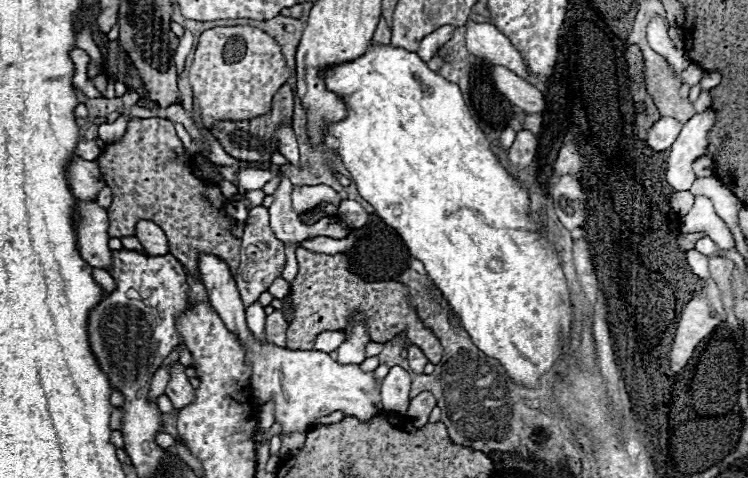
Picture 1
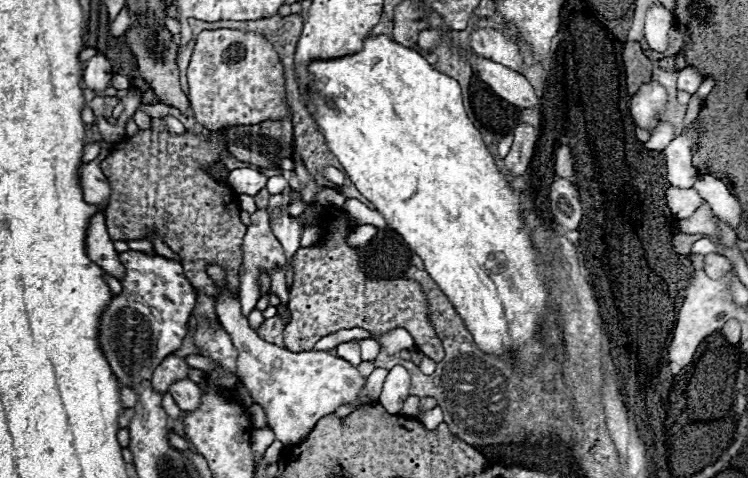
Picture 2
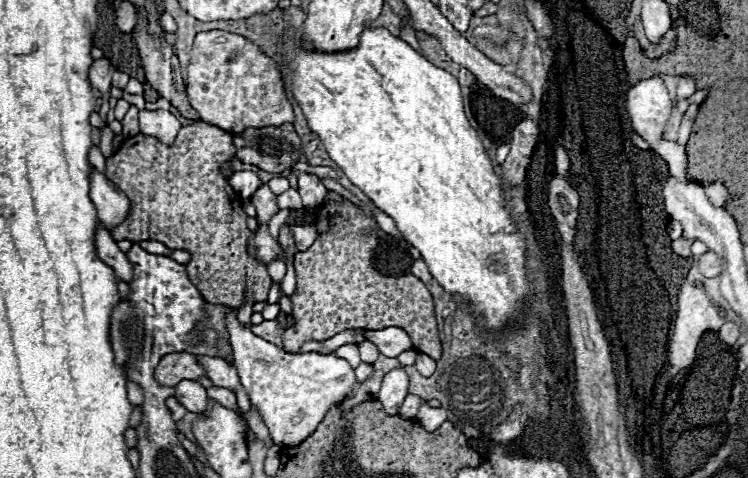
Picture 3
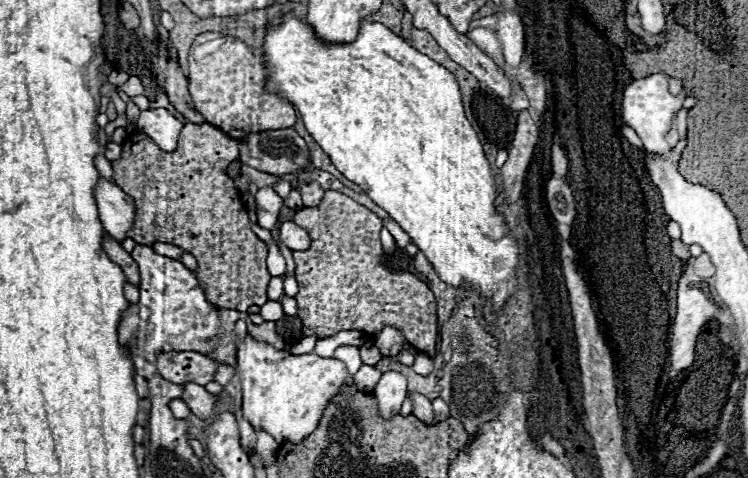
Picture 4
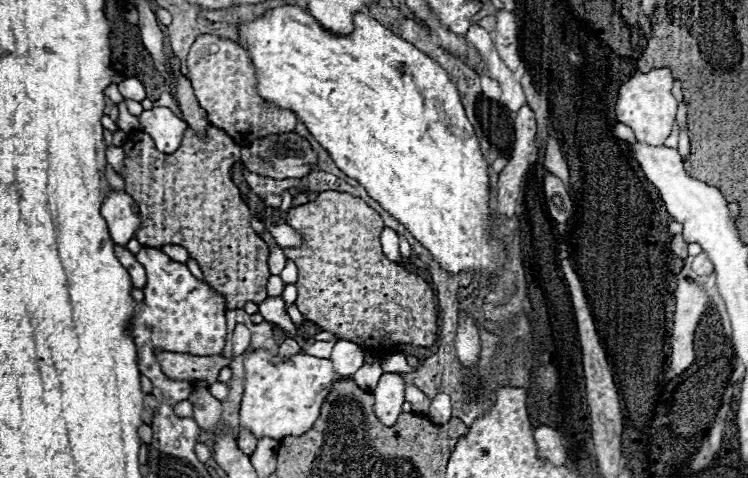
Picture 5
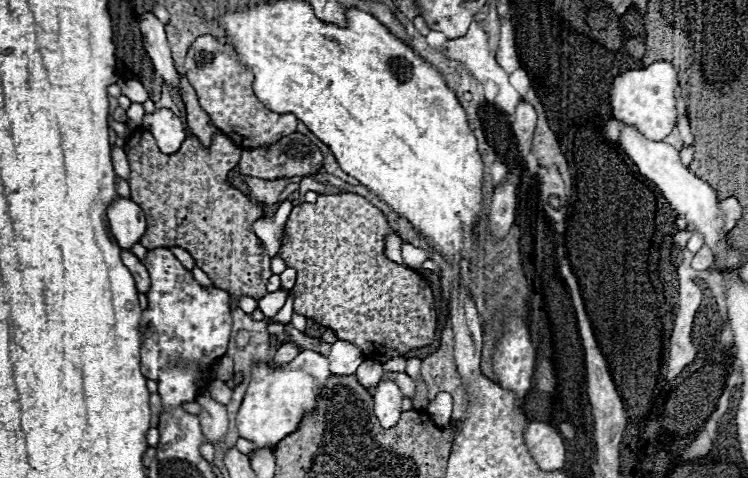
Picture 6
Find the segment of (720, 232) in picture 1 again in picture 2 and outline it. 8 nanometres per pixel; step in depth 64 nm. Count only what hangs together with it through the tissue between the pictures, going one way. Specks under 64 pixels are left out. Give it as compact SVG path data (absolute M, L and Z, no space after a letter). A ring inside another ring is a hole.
M704 204L702 208L696 210L694 216L690 216L688 220L680 220L680 230L686 234L708 234L708 236L718 236L718 226L710 214L708 204Z

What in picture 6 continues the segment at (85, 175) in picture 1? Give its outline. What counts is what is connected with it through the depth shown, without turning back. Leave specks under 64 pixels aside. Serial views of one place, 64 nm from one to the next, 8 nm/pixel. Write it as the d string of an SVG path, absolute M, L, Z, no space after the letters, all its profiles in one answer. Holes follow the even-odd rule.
M118 198L108 206L106 214L110 230L116 236L120 248L132 250L132 246L140 242L146 230L146 218L140 206L128 198Z

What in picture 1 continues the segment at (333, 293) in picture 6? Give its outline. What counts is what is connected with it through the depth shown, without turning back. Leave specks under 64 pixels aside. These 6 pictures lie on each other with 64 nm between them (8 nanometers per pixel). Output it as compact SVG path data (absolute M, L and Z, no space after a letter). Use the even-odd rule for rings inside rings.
M306 248L296 250L298 274L292 282L292 306L294 318L286 330L286 348L290 350L312 350L316 334L326 330L344 330L348 328L354 314L364 316L370 338L374 342L388 342L400 332L406 332L410 342L426 354L432 364L438 364L442 358L440 340L420 322L416 308L412 306L410 288L402 282L364 282L358 274L350 270L348 254L318 254Z

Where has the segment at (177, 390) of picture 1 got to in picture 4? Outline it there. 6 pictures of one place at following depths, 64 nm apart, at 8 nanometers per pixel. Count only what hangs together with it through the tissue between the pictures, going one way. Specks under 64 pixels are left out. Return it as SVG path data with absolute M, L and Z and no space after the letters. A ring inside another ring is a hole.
M194 382L184 384L182 400L190 406L192 414L198 416L204 422L212 420L214 414L216 414L216 402L218 400L210 392L206 392L204 386L200 386L200 384L194 384Z

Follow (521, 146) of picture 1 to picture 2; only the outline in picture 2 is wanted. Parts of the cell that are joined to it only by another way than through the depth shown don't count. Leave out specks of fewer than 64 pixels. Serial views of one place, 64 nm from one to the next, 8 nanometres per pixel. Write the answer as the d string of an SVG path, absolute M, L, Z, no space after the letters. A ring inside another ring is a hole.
M526 122L518 124L518 128L514 130L514 144L508 152L508 156L504 158L504 166L512 176L522 176L532 160L534 154L534 146L538 140L538 130Z

